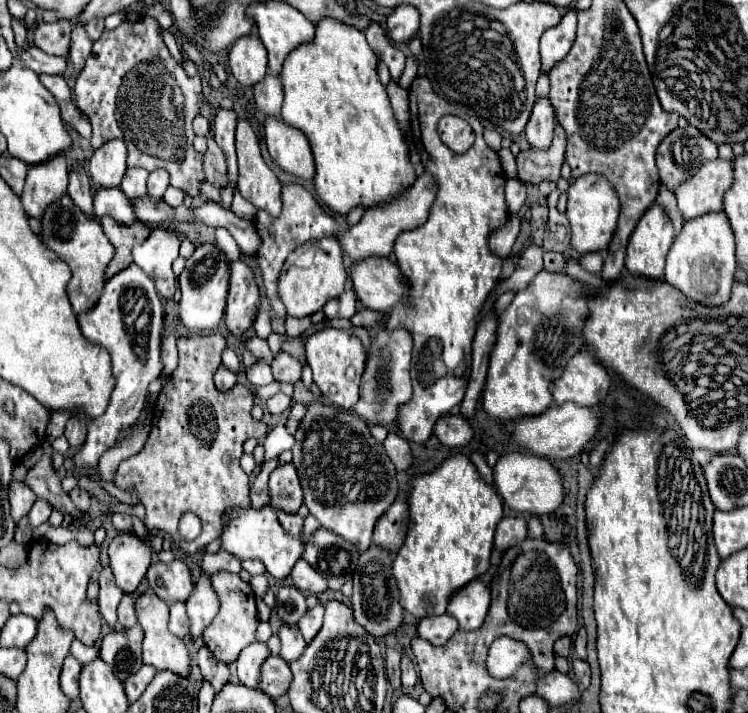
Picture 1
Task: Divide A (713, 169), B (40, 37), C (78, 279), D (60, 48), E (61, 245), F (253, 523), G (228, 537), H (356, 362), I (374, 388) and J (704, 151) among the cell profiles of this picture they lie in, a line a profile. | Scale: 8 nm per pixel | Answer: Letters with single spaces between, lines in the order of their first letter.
A
B D
C E
F G
H
I
J

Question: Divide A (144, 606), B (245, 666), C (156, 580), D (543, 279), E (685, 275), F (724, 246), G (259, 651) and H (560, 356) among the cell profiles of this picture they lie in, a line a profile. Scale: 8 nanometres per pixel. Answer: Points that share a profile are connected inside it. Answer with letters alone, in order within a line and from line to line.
A
B G
C
D H
E F

